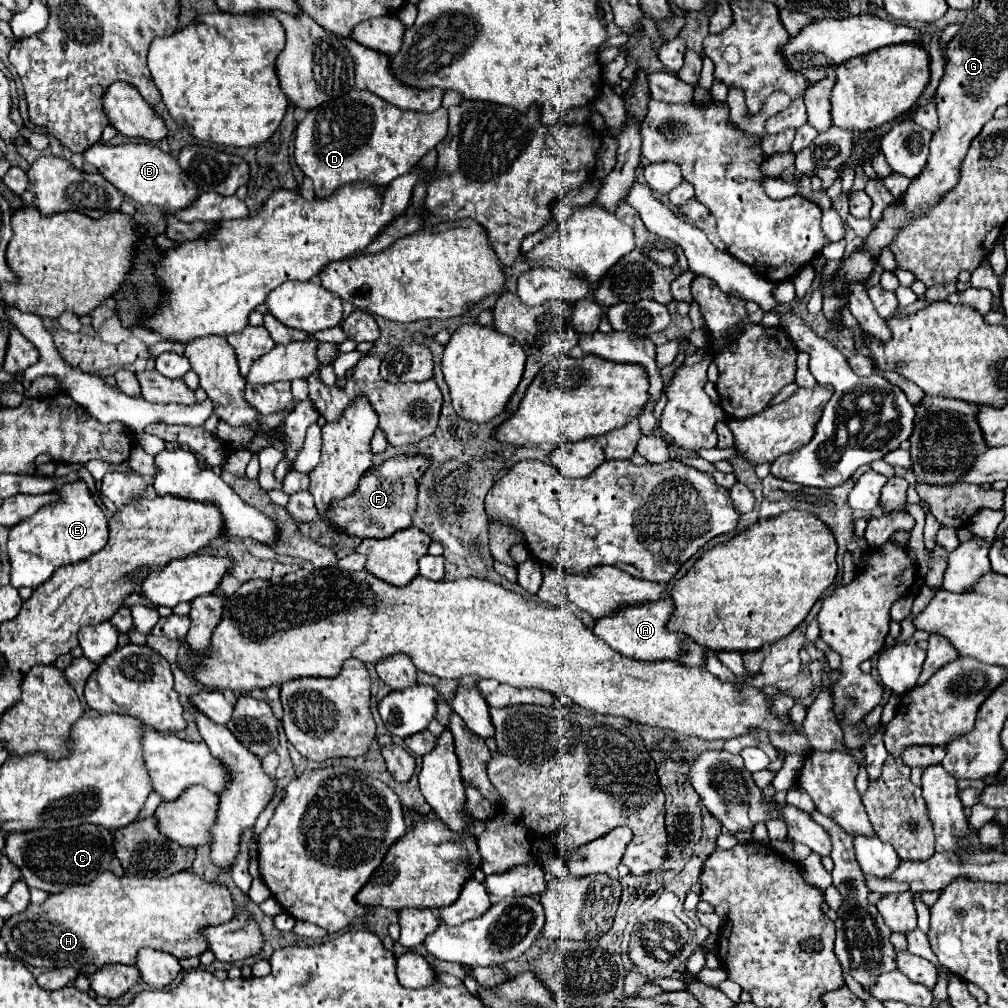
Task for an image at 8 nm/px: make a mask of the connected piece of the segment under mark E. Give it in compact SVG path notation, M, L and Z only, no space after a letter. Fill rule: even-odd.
M84 481L66 483L60 489L62 501L56 505L42 507L34 517L22 521L10 529L8 537L8 557L10 557L10 583L12 587L30 587L36 589L50 575L62 567L72 565L90 555L98 553L108 543L108 521L104 511L90 497L90 491Z

